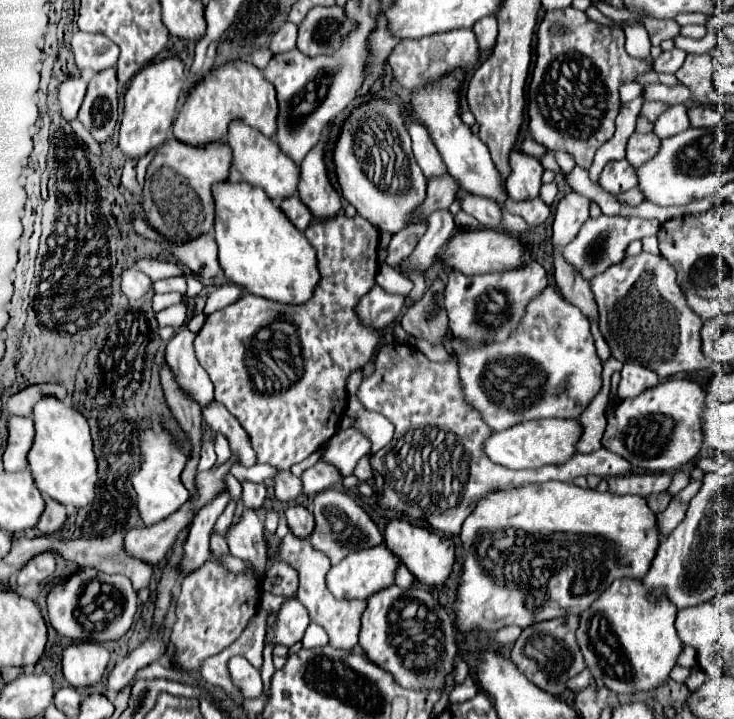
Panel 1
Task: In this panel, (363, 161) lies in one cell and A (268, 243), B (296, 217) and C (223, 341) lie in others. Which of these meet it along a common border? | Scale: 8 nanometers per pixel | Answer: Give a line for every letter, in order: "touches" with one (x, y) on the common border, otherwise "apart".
A: apart
B: apart
C: touches (370, 222)

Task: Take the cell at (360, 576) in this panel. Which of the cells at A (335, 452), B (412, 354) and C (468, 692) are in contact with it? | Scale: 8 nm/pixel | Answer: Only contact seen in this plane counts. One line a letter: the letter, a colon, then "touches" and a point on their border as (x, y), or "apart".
A: apart
B: apart
C: apart

